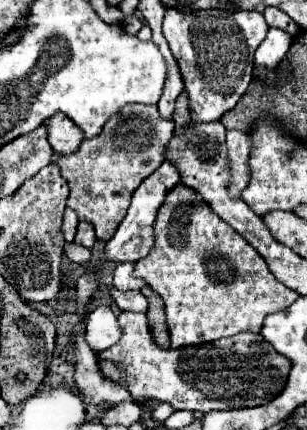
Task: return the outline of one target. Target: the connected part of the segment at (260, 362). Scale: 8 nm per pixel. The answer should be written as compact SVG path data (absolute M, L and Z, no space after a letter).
M121 313L123 337L111 349L99 353L103 373L127 387L135 401L167 401L173 409L213 411L243 409L271 401L283 391L289 375L289 359L279 355L261 333L237 333L205 345L163 351L151 337L145 313Z

